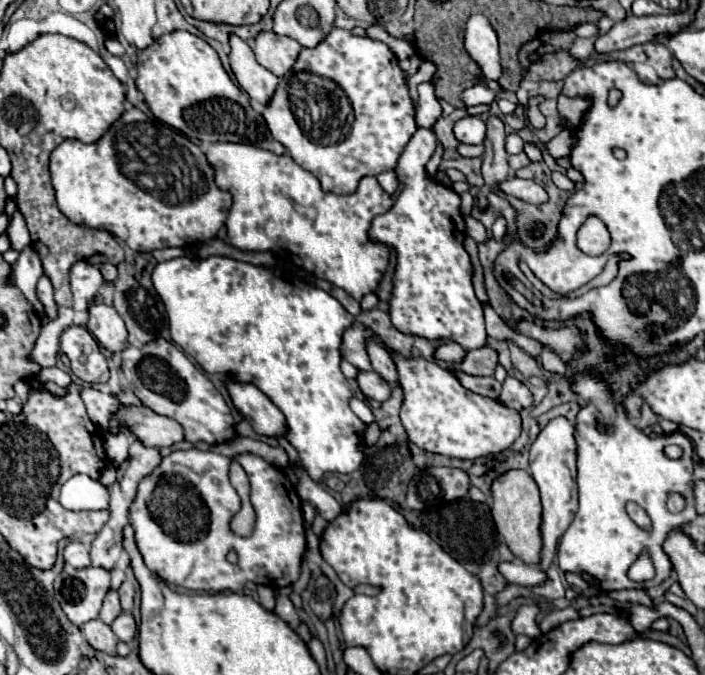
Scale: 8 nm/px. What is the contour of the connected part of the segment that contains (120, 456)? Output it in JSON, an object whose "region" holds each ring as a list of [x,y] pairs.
{"region":[[[104,435],[104,449],[108,455],[108,461],[112,465],[120,465],[128,457],[128,437],[126,435]]]}

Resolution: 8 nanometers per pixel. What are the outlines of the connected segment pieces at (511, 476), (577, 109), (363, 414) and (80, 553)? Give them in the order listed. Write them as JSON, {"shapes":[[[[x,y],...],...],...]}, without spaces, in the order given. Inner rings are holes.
{"shapes":[[[[508,471],[500,475],[492,483],[492,517],[496,523],[496,529],[500,537],[506,541],[510,551],[526,565],[538,565],[540,563],[540,551],[542,551],[542,507],[540,507],[540,495],[534,479],[526,471]]],[[[559,95],[557,99],[557,110],[561,118],[565,119],[566,126],[570,129],[578,127],[582,121],[584,111],[588,109],[588,101],[586,99],[570,99],[566,95]]],[[[352,397],[352,399],[350,399],[350,407],[352,407],[352,411],[354,411],[364,423],[372,423],[372,421],[374,421],[372,409],[368,407],[368,403],[366,403],[364,399],[360,399],[360,397]]],[[[72,541],[66,549],[64,549],[64,559],[68,565],[76,567],[76,569],[84,569],[90,565],[90,555],[88,549],[80,543],[80,541]]]]}

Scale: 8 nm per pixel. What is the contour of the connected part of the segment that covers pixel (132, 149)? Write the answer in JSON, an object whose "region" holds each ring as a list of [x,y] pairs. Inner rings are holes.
{"region":[[[136,107],[126,111],[96,143],[86,145],[76,139],[60,143],[50,155],[50,175],[58,207],[72,223],[104,229],[140,253],[210,241],[224,227],[232,205],[232,195],[216,187],[214,171],[204,153],[180,131],[148,117]]]}

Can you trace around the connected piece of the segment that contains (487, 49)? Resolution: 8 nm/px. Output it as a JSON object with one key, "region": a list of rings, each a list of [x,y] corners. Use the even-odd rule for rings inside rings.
{"region":[[[472,15],[468,19],[464,43],[466,43],[470,57],[480,65],[482,73],[488,79],[498,81],[502,75],[500,55],[498,55],[498,39],[484,15]]]}

